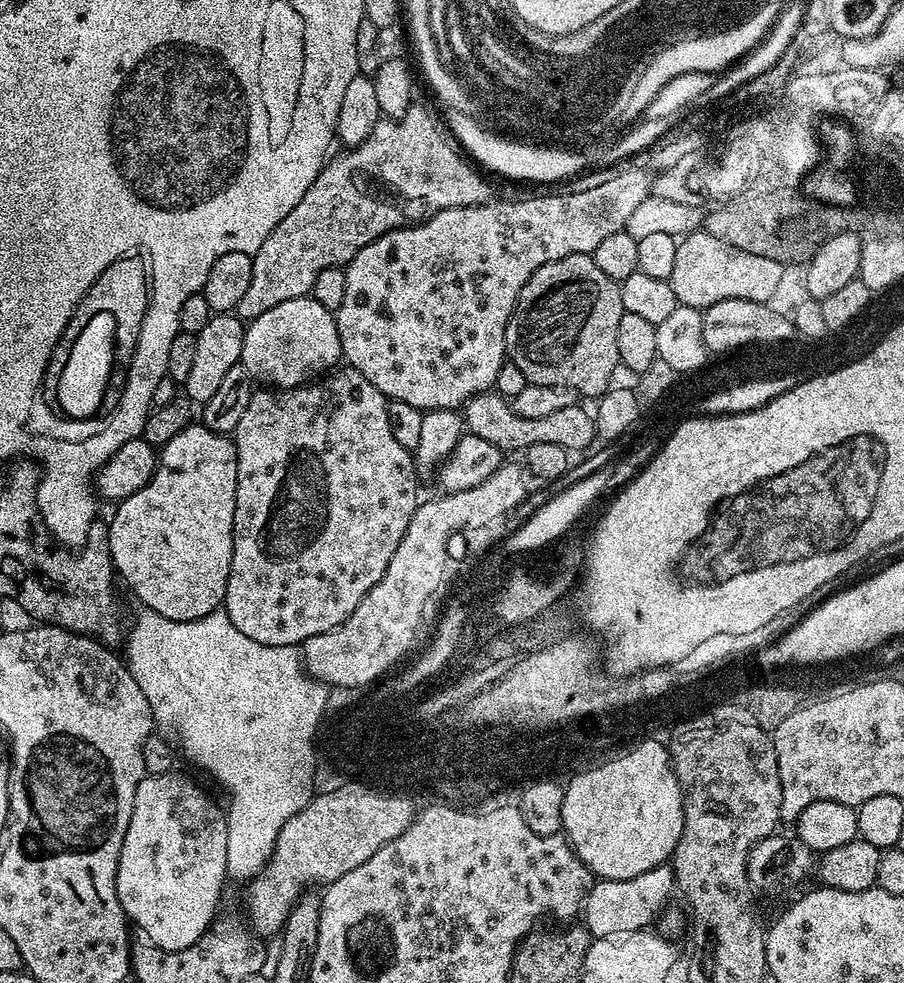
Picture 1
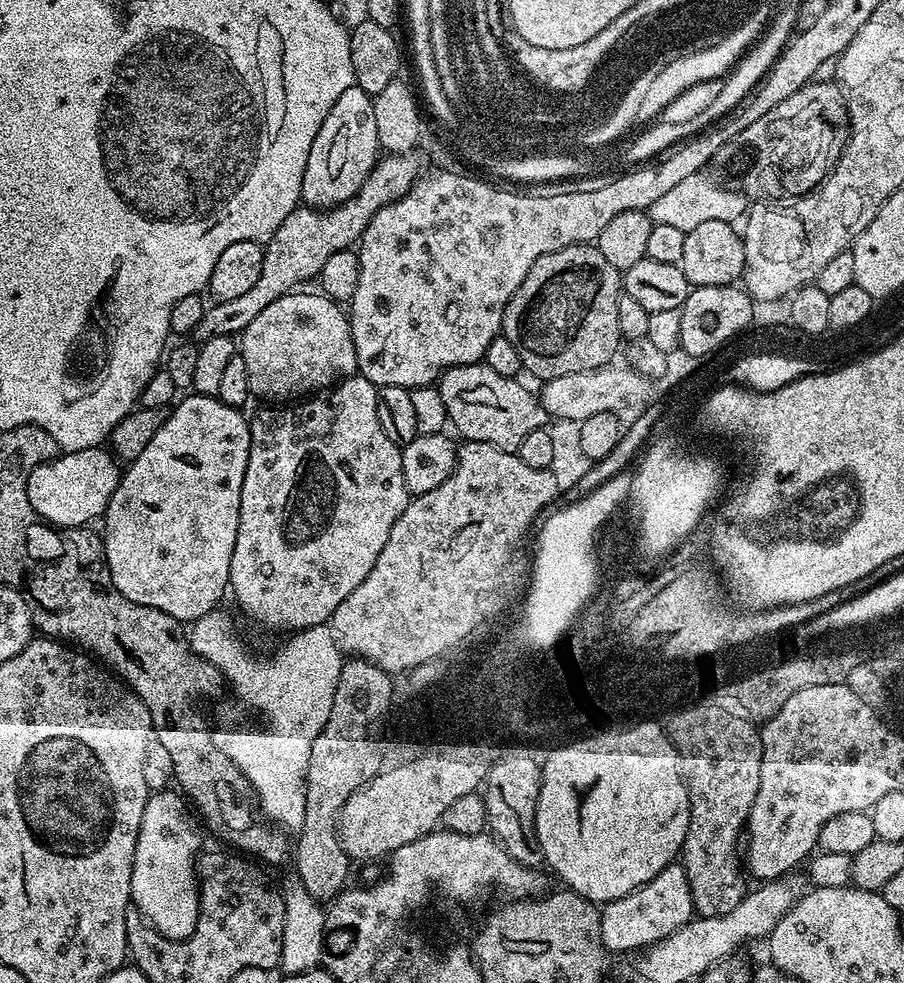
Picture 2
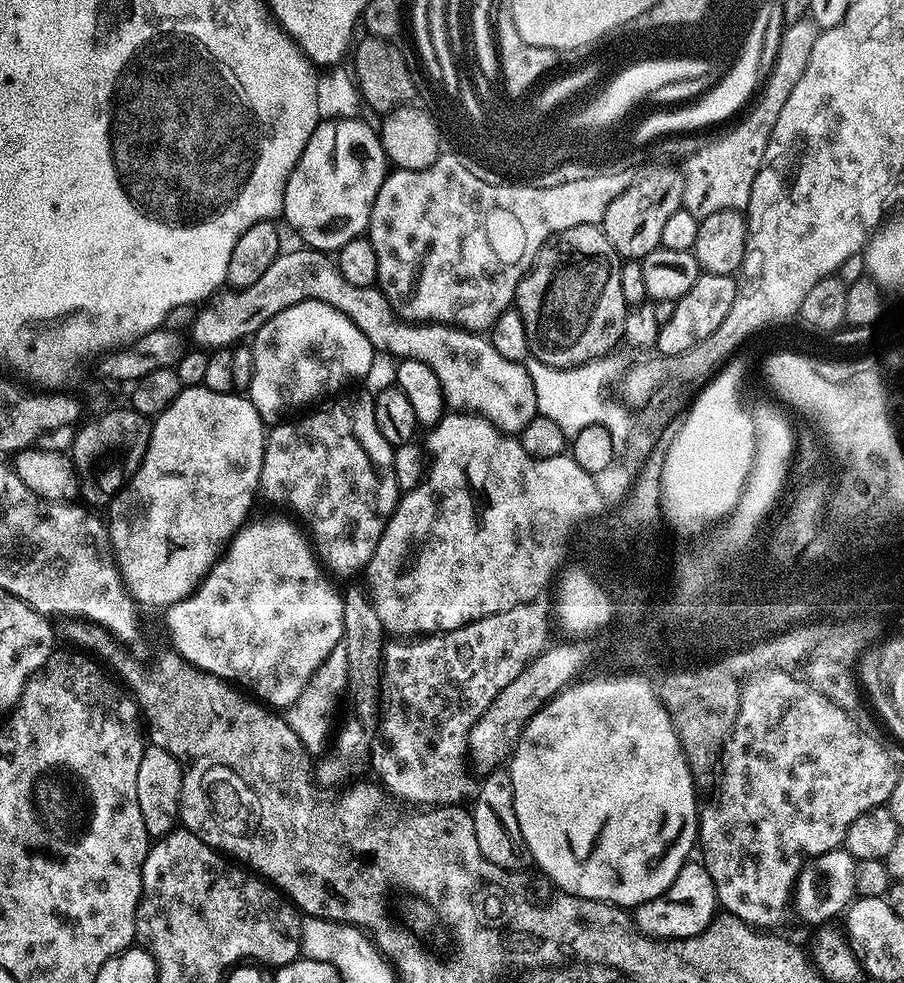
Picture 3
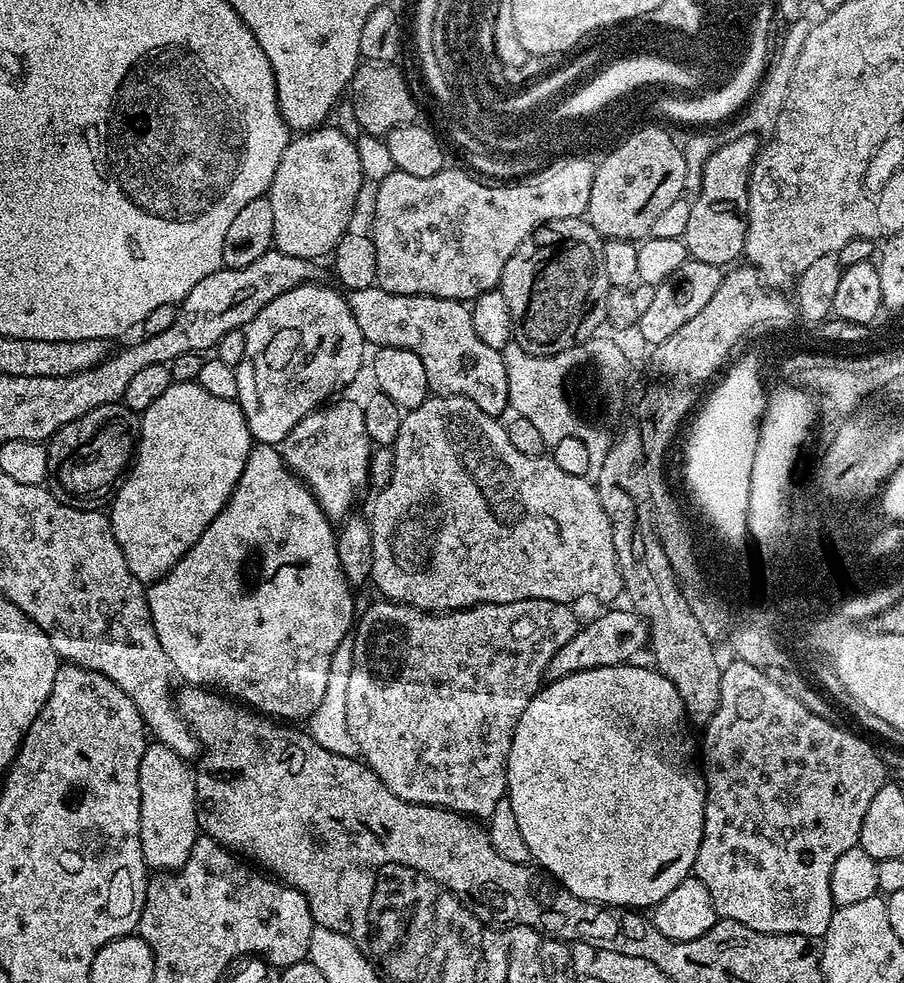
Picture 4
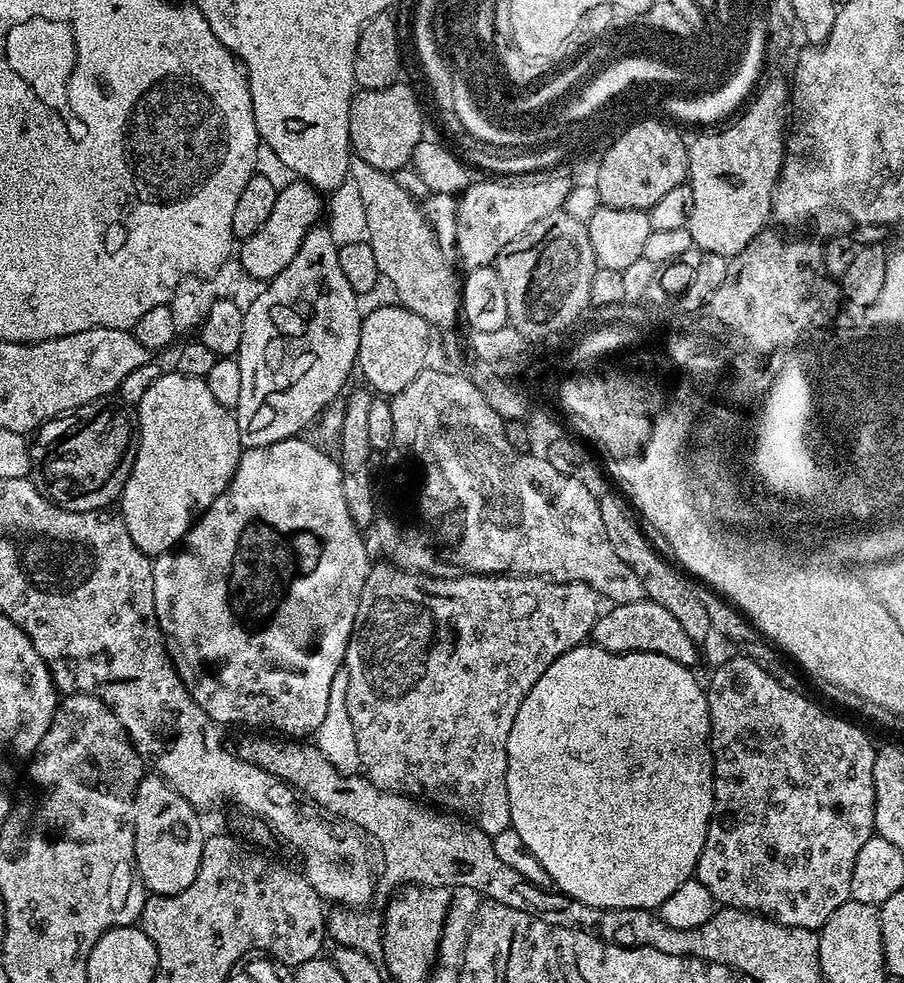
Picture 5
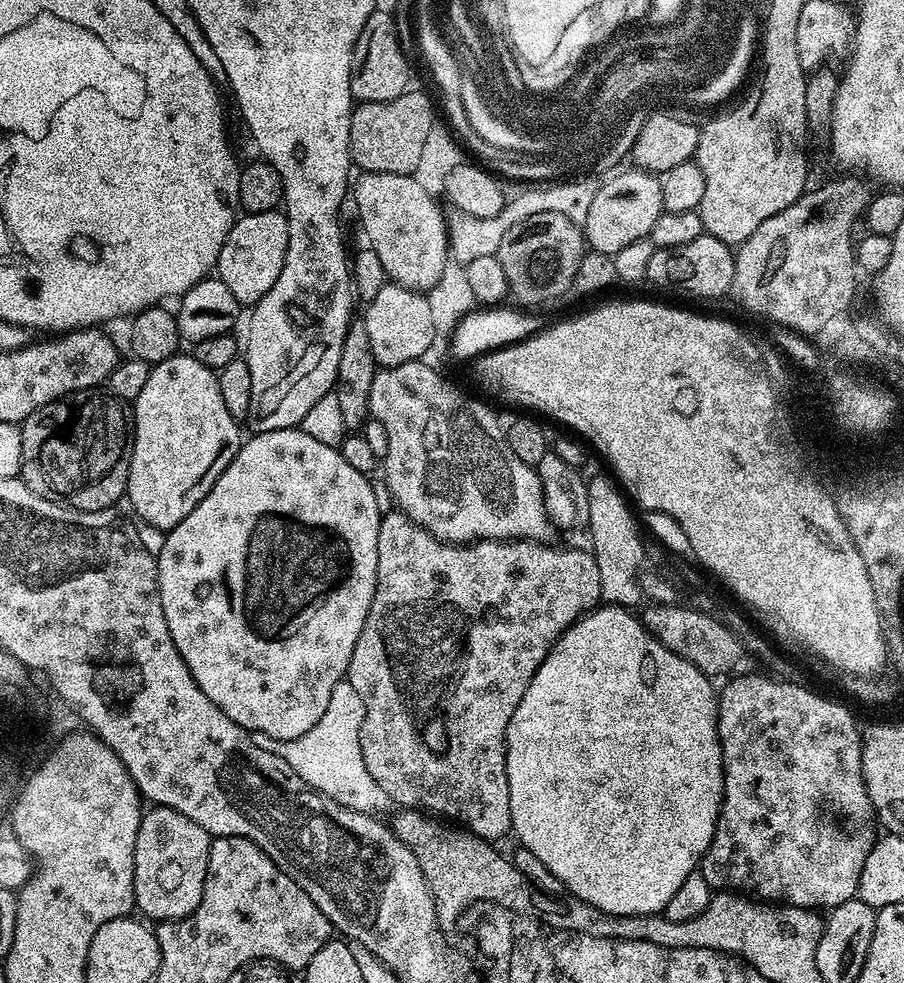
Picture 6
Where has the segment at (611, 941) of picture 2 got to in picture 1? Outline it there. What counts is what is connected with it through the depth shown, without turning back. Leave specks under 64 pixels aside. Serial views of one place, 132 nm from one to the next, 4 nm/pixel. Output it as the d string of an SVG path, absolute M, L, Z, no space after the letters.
M667 863L654 866L654 870L646 870L646 874L638 874L634 878L621 880L597 879L588 890L582 909L582 924L592 938L619 938L627 932L642 932L648 924L657 919L665 911L668 899L676 888L676 873Z

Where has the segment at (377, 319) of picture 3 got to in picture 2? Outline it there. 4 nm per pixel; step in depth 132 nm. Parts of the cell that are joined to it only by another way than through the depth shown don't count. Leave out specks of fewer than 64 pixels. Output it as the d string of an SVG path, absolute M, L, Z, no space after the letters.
M486 363L445 368L440 373L438 387L442 402L446 402L448 424L464 435L465 441L486 442L504 452L516 452L531 431L545 427L550 417L540 404L535 391L523 388L521 381L494 374Z

